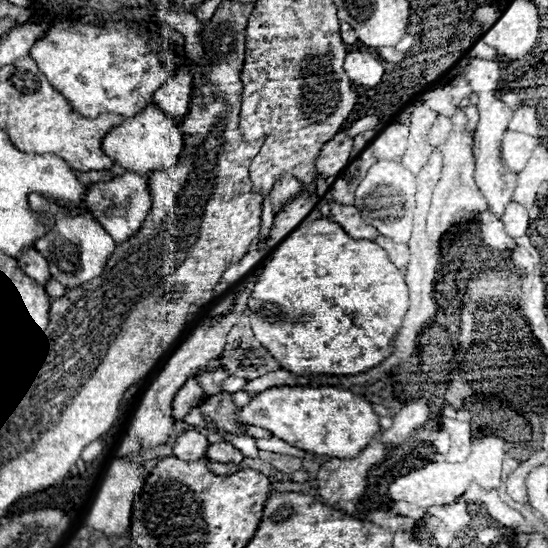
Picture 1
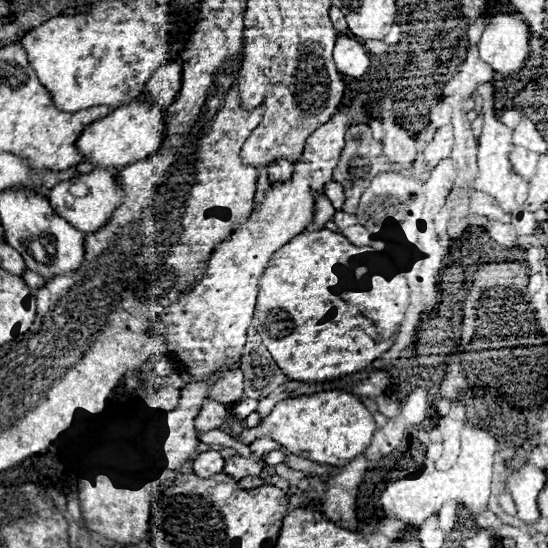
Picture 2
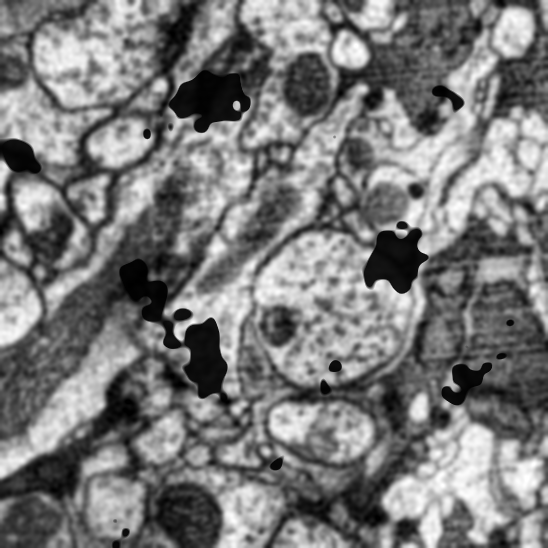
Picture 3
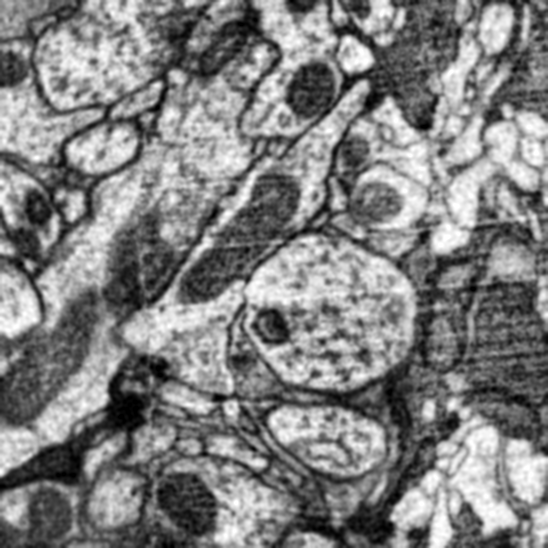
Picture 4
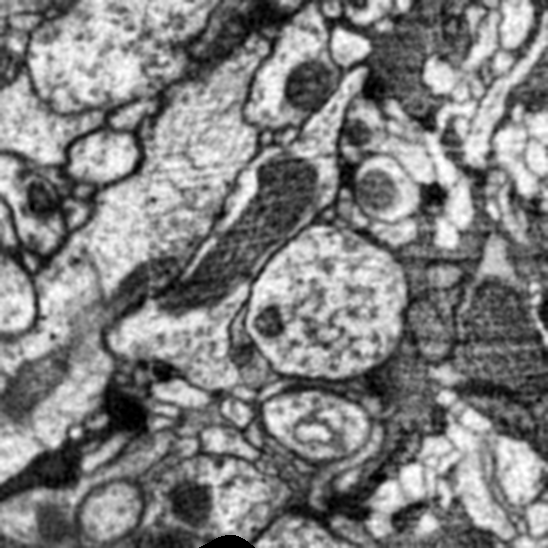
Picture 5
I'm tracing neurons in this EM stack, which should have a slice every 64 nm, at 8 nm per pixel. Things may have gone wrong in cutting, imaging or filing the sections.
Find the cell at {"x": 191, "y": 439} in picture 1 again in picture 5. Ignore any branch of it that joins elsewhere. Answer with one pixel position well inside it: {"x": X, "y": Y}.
{"x": 185, "y": 449}

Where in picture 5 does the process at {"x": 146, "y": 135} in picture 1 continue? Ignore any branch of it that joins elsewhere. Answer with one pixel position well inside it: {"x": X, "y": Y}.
{"x": 96, "y": 159}

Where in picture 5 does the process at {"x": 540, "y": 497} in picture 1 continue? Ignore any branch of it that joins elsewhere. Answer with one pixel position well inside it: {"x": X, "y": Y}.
{"x": 523, "y": 472}

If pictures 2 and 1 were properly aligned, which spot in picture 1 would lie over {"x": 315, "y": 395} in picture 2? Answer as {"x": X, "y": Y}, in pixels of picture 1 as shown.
{"x": 313, "y": 389}

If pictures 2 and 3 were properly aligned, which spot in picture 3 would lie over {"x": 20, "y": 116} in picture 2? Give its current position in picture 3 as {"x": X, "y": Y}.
{"x": 27, "y": 115}

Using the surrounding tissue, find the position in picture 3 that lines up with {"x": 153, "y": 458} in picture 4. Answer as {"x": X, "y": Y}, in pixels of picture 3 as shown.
{"x": 153, "y": 469}

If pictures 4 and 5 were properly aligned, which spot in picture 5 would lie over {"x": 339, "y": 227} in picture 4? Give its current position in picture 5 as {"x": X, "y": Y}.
{"x": 345, "y": 216}

